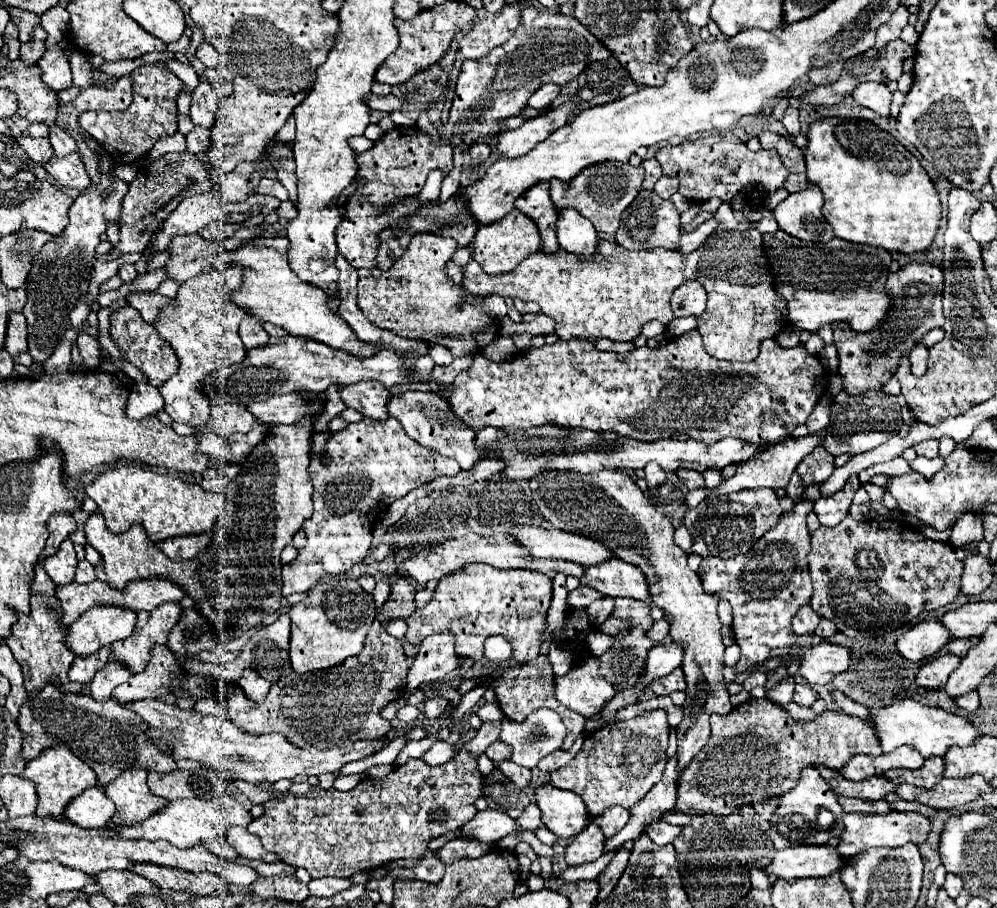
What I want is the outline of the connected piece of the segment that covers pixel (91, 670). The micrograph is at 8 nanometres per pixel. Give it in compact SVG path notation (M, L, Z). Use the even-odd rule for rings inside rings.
M103 646L101 650L97 650L95 654L89 656L77 656L69 668L69 680L71 682L81 682L81 684L89 684L95 676L95 672L99 668L103 668L109 660L111 654L111 646Z

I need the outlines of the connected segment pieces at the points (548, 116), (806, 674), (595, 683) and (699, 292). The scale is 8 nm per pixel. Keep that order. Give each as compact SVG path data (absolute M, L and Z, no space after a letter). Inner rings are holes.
M569 100L569 102L561 104L561 106L557 106L555 110L549 110L545 114L539 114L535 118L525 120L525 124L521 128L505 130L505 132L499 134L497 150L505 158L523 156L529 150L533 150L535 144L543 142L551 132L565 126L569 122L569 116L571 118L577 116L577 110L579 110L579 106Z
M823 640L817 646L801 648L797 656L797 674L811 686L829 684L831 678L849 666L849 648Z
M593 654L579 658L567 676L555 680L557 702L585 718L597 714L617 692L615 686L599 674L599 664L601 660Z
M687 280L671 296L671 308L675 318L701 316L705 312L707 292L697 280Z

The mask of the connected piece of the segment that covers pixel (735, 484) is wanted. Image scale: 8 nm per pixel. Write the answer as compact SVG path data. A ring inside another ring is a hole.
M825 430L823 432L817 432L817 434L801 436L801 438L789 438L787 442L781 442L781 444L773 444L767 450L757 452L755 456L751 456L747 462L739 464L735 476L729 478L729 480L725 480L719 488L715 488L713 494L721 492L725 496L729 492L739 492L739 490L747 490L747 488L761 488L761 486L767 486L767 488L785 488L785 484L789 482L789 478L791 478L793 470L797 468L797 464L809 452L813 452L813 448L817 444L823 444L823 440L825 440Z

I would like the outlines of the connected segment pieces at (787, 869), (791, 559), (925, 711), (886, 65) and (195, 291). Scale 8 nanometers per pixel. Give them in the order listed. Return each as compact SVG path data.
M791 846L777 852L777 856L761 870L767 876L777 876L785 880L807 878L807 876L829 876L833 870L843 866L845 858L837 856L831 846Z
M803 498L803 500L795 502L793 510L781 514L777 526L769 528L745 556L741 554L741 556L727 558L727 560L719 558L719 556L709 556L709 558L701 560L699 574L705 584L705 590L717 594L719 598L727 598L733 606L733 634L735 634L735 644L739 644L739 648L741 648L741 658L735 664L737 672L745 672L749 666L755 666L755 664L767 660L769 652L773 648L793 646L797 640L797 636L791 628L791 618L803 604L809 602L811 592L813 592L809 568L807 568L807 554L811 550L811 534L805 524L805 516L811 510L813 510L813 500Z
M909 698L895 700L891 706L885 706L885 708L871 708L871 720L873 720L873 728L883 752L891 752L901 744L907 744L915 748L923 758L945 756L949 746L971 744L981 734L977 728L971 726L971 722L965 716L945 712L941 708L923 706Z
M901 38L889 42L887 46L883 48L869 48L869 52L863 52L861 56L855 56L853 60L847 60L845 66L843 66L843 74L837 82L833 84L827 84L827 86L817 86L813 92L807 92L803 96L803 100L811 102L811 104L825 104L825 106L831 106L831 104L839 104L843 98L847 98L853 88L857 88L859 84L863 82L887 82L887 80L899 80L901 78L901 70L903 70L903 60L905 60L905 52L907 52L907 46Z
M225 268L225 270L211 270L203 272L195 278L189 278L179 286L177 296L173 298L171 306L165 306L159 310L157 318L153 320L153 328L159 332L159 336L173 348L173 352L179 358L179 370L175 376L171 376L163 386L159 386L159 392L165 400L165 412L175 422L187 422L197 428L199 448L205 454L211 454L223 462L233 462L235 458L229 452L229 444L225 436L219 436L211 430L205 430L203 424L209 420L209 396L203 392L203 380L211 372L237 364L245 358L245 346L239 336L239 324L245 318L255 318L235 302L231 302L227 296L231 296L235 290L239 290L243 284L243 270L237 268Z

